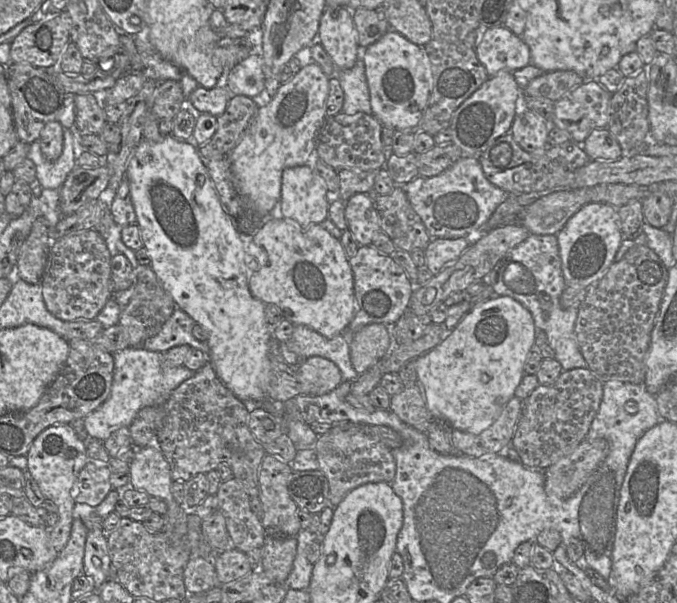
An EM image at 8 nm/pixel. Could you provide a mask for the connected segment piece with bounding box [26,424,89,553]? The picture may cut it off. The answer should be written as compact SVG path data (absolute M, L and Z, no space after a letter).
M57 424L43 430L33 441L26 455L27 466L37 482L45 501L54 503L58 509L57 524L49 529L49 539L57 552L67 544L74 520L75 483L81 469L89 461L85 439L78 436L69 424Z

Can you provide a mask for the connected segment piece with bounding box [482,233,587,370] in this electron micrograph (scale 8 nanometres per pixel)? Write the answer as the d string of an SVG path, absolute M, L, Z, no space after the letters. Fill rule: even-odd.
M530 233L522 243L499 260L482 280L485 285L493 287L496 296L509 296L531 313L535 327L547 334L548 344L555 352L554 358L563 370L587 367L575 333L578 309L564 309L560 305L560 297L566 283L561 268L557 235Z

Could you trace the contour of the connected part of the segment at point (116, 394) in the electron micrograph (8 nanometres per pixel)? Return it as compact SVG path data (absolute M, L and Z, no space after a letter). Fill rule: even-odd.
M127 347L113 354L114 373L111 392L105 402L84 418L89 438L105 441L122 427L130 427L140 410L148 406L162 405L171 392L195 372L188 367L164 367L164 352L152 352L144 348Z

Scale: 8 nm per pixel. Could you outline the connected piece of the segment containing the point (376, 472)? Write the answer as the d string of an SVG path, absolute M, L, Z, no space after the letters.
M350 421L334 423L326 433L317 438L314 444L319 469L325 474L329 485L330 506L335 508L353 489L376 482L391 484L396 473L396 462L391 449L366 434L362 427Z

